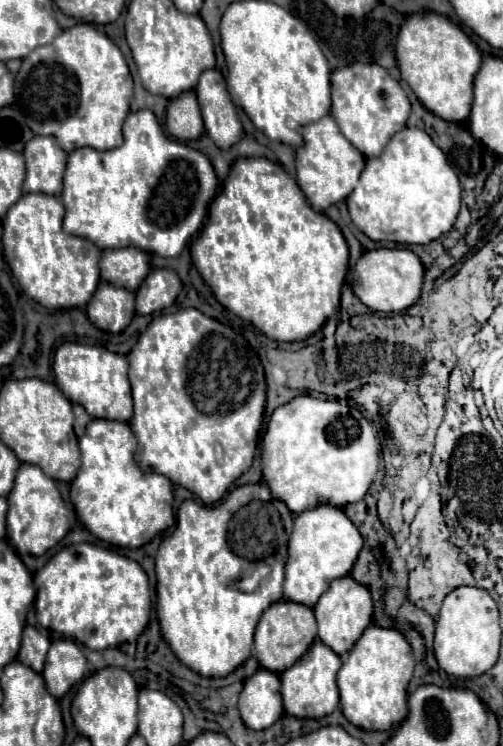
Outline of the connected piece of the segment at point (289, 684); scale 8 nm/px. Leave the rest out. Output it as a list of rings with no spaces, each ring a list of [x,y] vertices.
[[[315,640],[311,648],[281,674],[281,694],[283,706],[289,716],[295,718],[323,718],[331,714],[339,706],[339,690],[335,684],[335,676],[341,668],[341,658],[331,652],[321,640]]]

